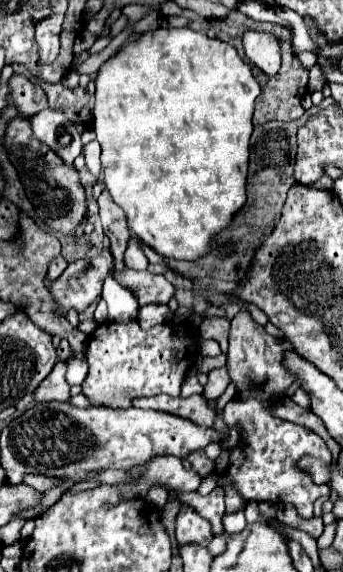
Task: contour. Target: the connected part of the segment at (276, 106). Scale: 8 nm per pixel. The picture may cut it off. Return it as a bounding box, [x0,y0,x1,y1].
[251,25,309,125]

